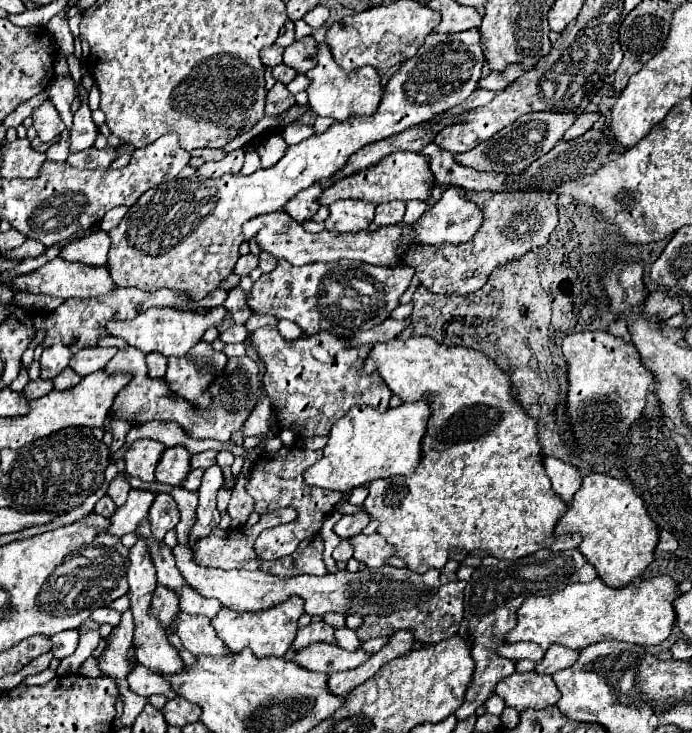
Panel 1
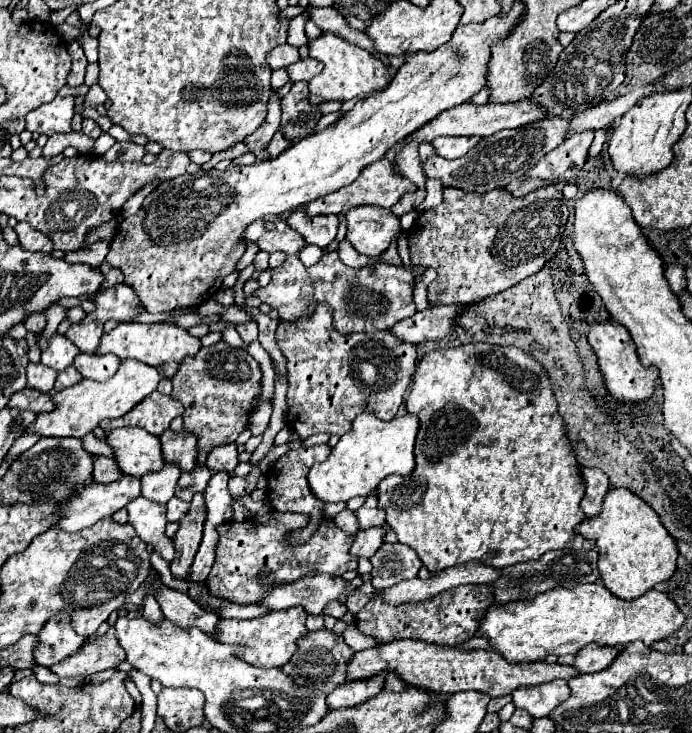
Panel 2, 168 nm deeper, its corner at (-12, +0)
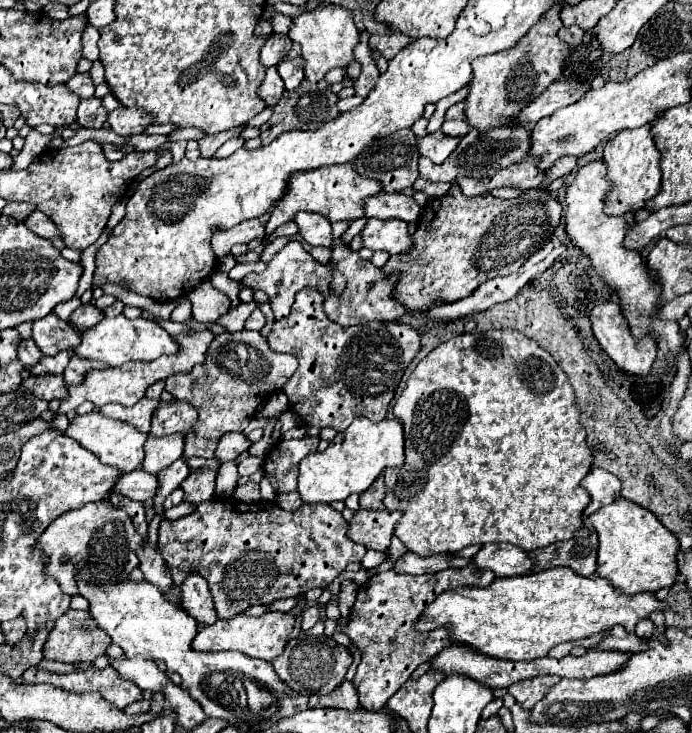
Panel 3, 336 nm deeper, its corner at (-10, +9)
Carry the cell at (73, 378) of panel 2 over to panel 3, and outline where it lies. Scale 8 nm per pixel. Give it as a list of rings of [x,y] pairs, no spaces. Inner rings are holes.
[[[66,352],[56,354],[56,356],[44,356],[42,362],[38,362],[38,366],[34,366],[34,370],[30,370],[30,372],[36,376],[44,376],[44,374],[60,376],[64,372],[64,368],[68,366],[68,362],[70,362],[70,354],[66,354]]]

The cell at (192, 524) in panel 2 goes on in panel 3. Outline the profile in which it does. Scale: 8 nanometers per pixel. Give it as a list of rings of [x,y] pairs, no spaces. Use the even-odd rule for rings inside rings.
[[[204,468],[190,474],[190,478],[186,478],[186,482],[182,482],[180,486],[184,490],[184,502],[200,506],[202,502],[208,502],[210,498],[214,498],[214,480],[216,480],[214,470]]]

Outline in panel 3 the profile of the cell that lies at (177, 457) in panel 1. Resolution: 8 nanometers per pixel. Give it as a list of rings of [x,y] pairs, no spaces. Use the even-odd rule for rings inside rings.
[[[178,400],[162,402],[152,416],[150,436],[162,438],[170,434],[188,434],[190,428],[196,424],[196,418],[198,414],[192,406],[186,406]]]

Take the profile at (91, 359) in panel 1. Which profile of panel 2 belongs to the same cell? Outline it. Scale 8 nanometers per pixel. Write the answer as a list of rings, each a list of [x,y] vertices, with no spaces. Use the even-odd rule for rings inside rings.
[[[80,353],[74,359],[74,367],[78,369],[78,373],[84,379],[92,379],[92,381],[106,381],[110,379],[118,367],[120,367],[120,359],[116,359],[116,355],[86,355]]]

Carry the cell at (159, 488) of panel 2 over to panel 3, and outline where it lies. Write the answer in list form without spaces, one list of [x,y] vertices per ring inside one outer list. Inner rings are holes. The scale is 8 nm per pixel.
[[[174,434],[170,438],[148,436],[148,442],[144,446],[146,458],[142,462],[142,468],[146,472],[158,476],[160,470],[166,470],[182,456],[182,448],[184,448],[184,436],[182,434]]]

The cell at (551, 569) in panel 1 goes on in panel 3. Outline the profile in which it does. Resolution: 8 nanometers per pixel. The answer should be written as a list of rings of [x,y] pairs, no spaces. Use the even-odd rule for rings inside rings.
[[[590,534],[588,538],[572,538],[564,542],[554,542],[542,550],[528,552],[534,560],[532,572],[568,566],[580,576],[592,576],[596,572],[596,554],[598,554],[598,538]]]

